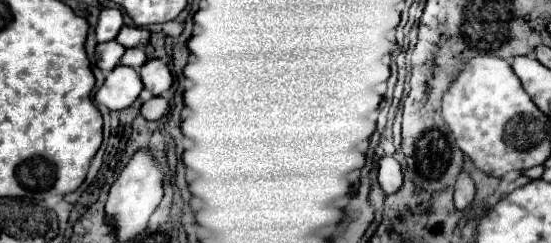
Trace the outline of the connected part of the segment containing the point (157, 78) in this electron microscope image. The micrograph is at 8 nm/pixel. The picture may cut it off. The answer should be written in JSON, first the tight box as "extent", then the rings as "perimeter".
{"extent":[139,59,173,95],"perimeter":[[[149,59],[141,69],[139,69],[143,85],[153,93],[153,95],[163,95],[165,91],[171,89],[173,85],[173,75],[171,69],[165,61],[161,59]]]}

